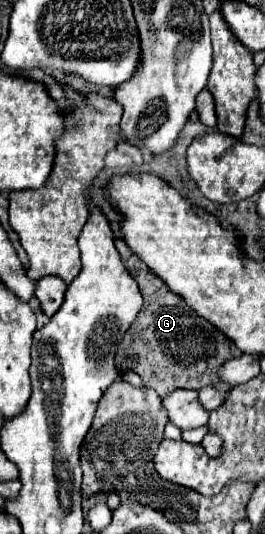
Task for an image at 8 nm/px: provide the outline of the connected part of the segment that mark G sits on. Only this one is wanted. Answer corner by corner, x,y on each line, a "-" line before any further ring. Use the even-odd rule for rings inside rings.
136,254
128,258
126,268
140,286
144,306
138,318
132,322
130,330
126,330
118,346
116,360
122,360
124,356
130,356
130,360
140,358
136,364
136,372
142,376
148,388
154,388
160,394
160,398
176,388
200,390
202,386
218,382
216,366
242,354
234,346
234,342
230,342
214,324
210,324
190,306
186,306
186,302
178,298
178,294
170,292
168,286
156,274
152,274

